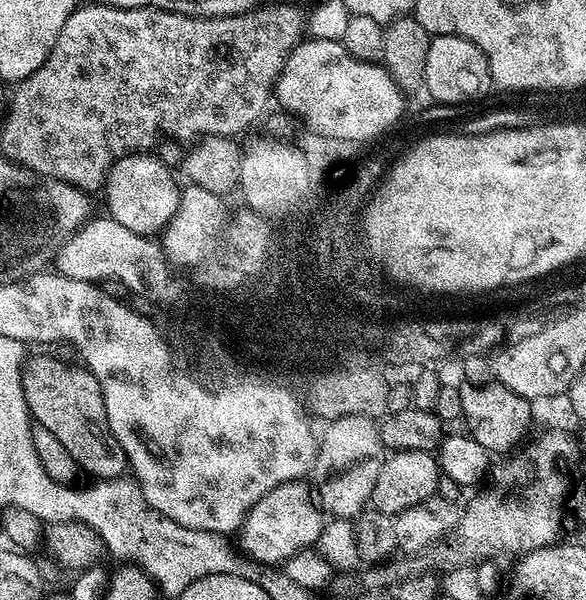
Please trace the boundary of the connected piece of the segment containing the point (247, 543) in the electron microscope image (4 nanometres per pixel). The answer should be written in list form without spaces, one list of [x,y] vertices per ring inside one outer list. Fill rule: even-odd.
[[[301,480],[279,484],[279,488],[267,492],[263,500],[251,507],[239,531],[239,550],[245,558],[264,567],[277,568],[301,550],[318,545],[323,525],[323,511],[315,501],[314,491],[308,485],[305,487],[305,484]]]

